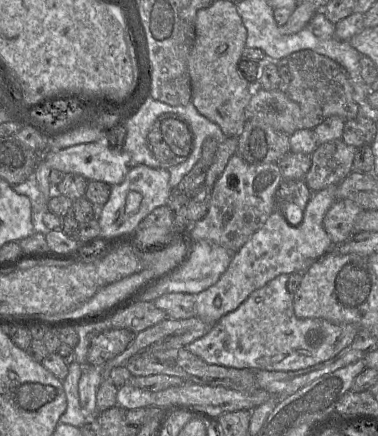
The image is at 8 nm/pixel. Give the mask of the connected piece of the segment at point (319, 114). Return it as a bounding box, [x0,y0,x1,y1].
[282,50,359,130]

